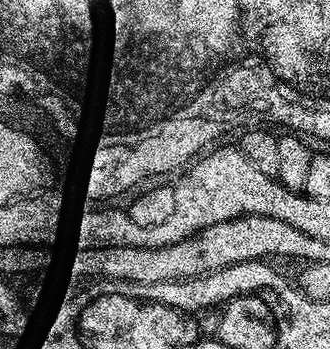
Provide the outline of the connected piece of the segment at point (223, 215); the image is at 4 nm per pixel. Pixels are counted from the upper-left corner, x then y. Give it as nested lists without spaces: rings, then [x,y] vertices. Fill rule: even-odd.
[[[237,145],[221,146],[191,161],[181,175],[183,178],[176,182],[175,211],[164,230],[169,241],[183,241],[212,225],[248,216],[272,217],[292,224],[304,236],[314,235],[314,198],[305,192],[289,190],[277,177],[260,172]]]

